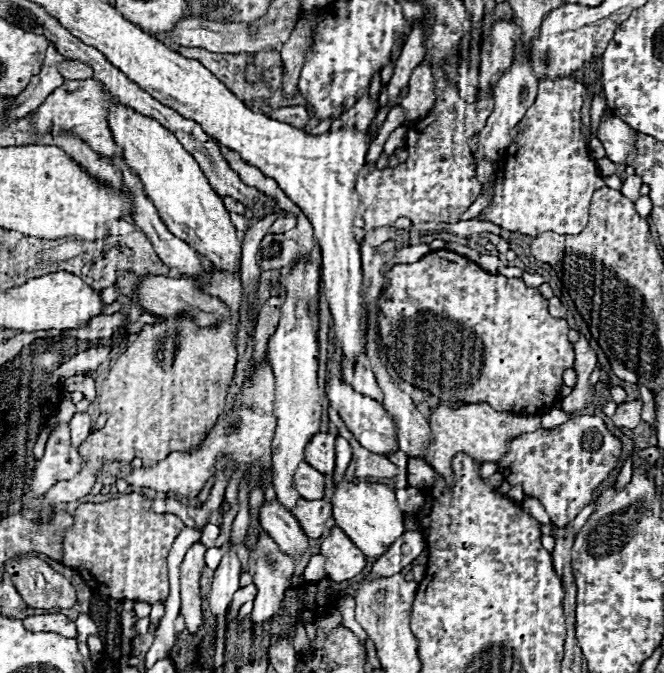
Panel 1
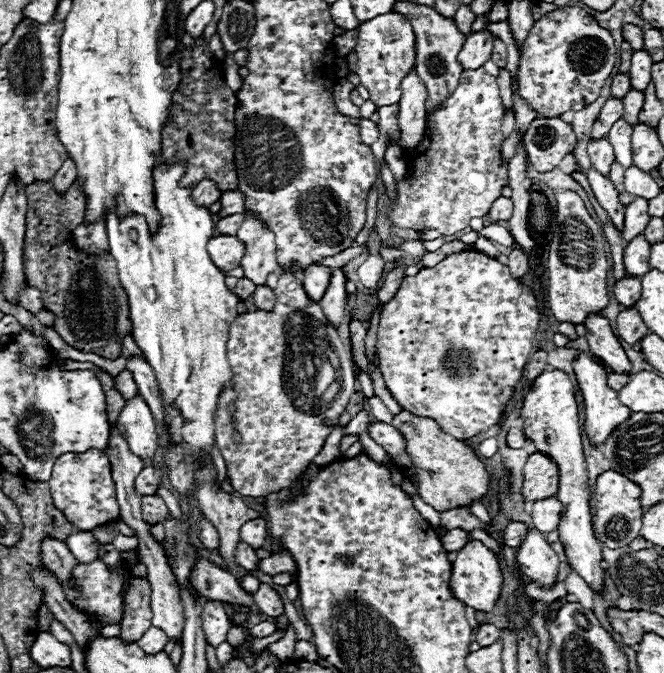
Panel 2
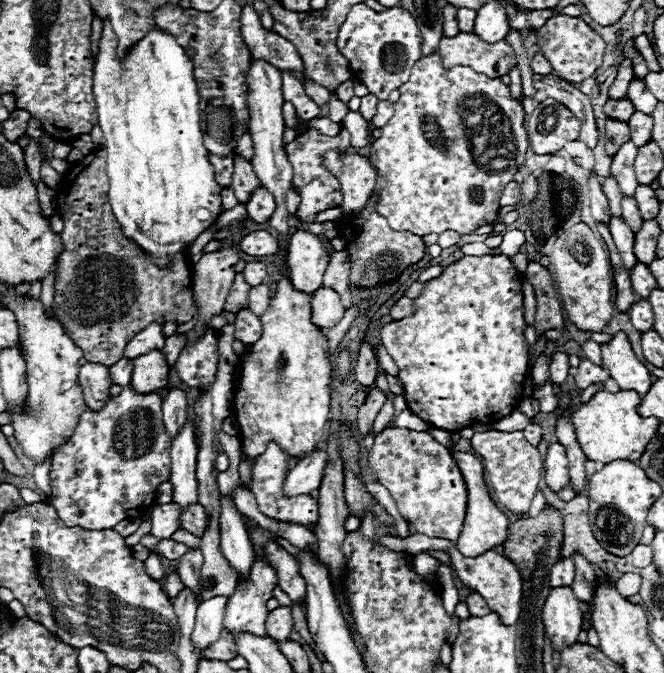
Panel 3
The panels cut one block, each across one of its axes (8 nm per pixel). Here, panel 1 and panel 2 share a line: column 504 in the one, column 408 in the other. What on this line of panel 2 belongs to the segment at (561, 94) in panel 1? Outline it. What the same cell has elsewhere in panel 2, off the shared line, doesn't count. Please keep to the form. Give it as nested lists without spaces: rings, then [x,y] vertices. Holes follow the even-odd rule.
[[[484,68],[464,70],[462,76],[460,76],[460,80],[458,80],[456,90],[446,98],[444,106],[432,110],[432,112],[426,116],[428,122],[426,122],[424,138],[420,140],[420,144],[418,144],[414,150],[410,150],[410,152],[404,154],[408,168],[406,168],[404,178],[402,178],[400,182],[394,182],[394,188],[396,188],[398,198],[396,198],[396,202],[388,202],[388,208],[390,208],[390,210],[386,210],[388,222],[392,222],[392,226],[404,228],[404,230],[416,230],[416,232],[420,232],[420,230],[438,230],[442,236],[450,236],[450,234],[456,234],[456,232],[468,228],[468,224],[470,224],[472,218],[484,218],[484,216],[490,212],[492,204],[502,196],[502,188],[508,186],[508,162],[504,162],[504,160],[502,160],[502,154],[500,154],[500,146],[502,146],[502,142],[504,142],[504,136],[502,136],[502,130],[500,130],[502,116],[504,116],[504,104],[502,104],[502,98],[500,98],[500,90],[498,90],[496,78],[490,76],[490,74],[486,74]]]

